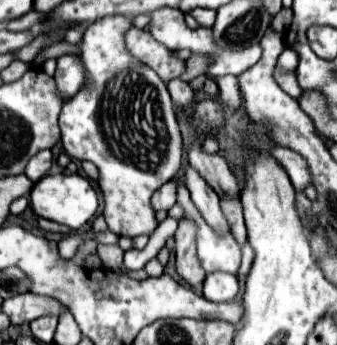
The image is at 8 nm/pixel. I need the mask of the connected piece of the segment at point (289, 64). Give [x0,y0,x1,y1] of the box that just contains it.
[278,48,298,72]

